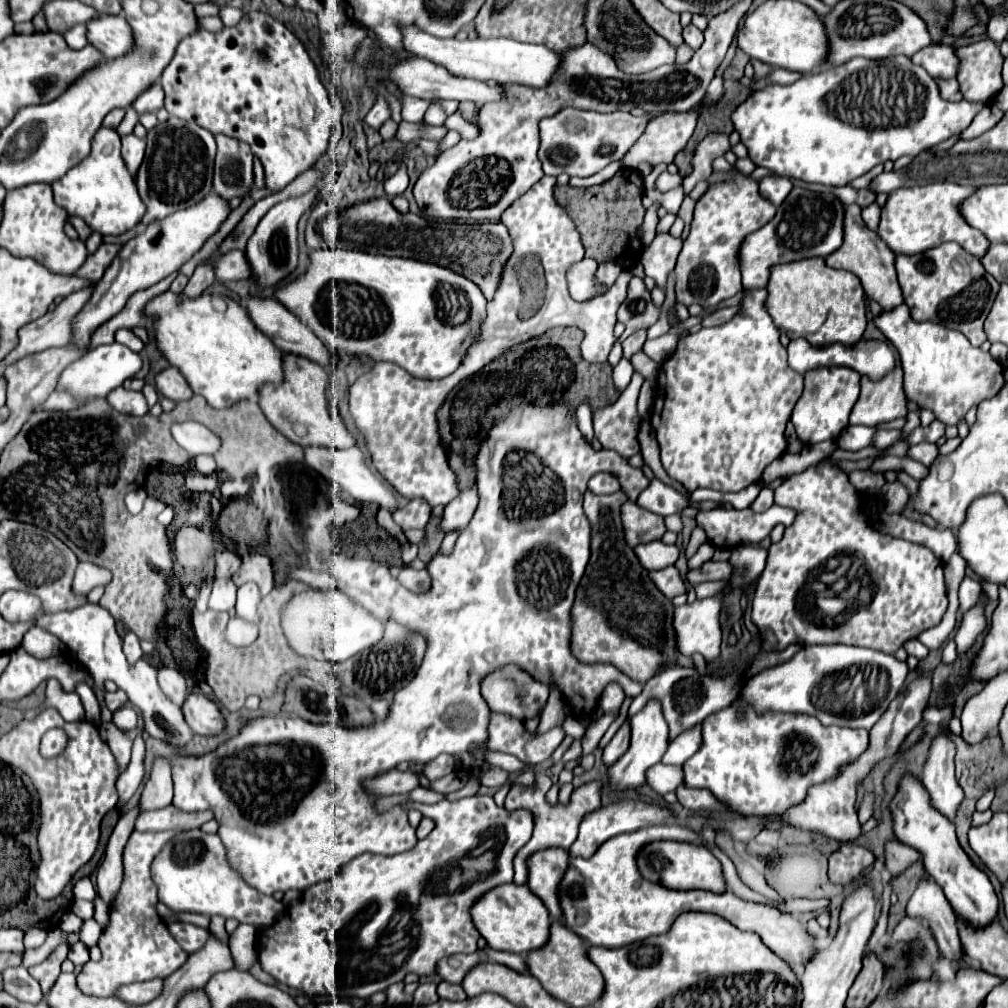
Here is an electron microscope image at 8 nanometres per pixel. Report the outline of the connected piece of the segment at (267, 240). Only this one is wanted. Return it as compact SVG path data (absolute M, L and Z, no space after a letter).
M312 189L310 193L306 193L302 197L288 199L288 201L282 201L282 203L274 205L262 217L262 221L258 223L258 231L254 231L254 235L248 241L248 265L250 265L252 279L256 281L258 289L278 285L282 279L286 279L298 267L298 233L296 233L296 225L298 225L298 219L302 217L302 213L314 201L316 191L318 189Z

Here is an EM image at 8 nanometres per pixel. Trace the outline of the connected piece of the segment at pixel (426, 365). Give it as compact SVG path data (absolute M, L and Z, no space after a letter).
M342 249L310 251L310 269L298 281L276 291L276 299L300 319L306 319L308 327L318 331L332 351L350 351L350 355L358 353L370 355L374 361L390 361L420 379L442 379L456 371L466 349L480 337L480 325L486 319L484 295L474 283L454 275L454 271L414 259Z

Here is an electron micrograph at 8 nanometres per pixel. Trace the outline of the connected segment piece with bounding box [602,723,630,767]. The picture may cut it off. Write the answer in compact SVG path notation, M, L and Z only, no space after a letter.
M624 723L618 731L616 731L616 735L612 737L612 741L606 745L606 749L604 749L604 753L602 753L602 761L604 761L604 765L614 765L626 751L628 751L628 745L630 745L630 727L628 727L628 723Z

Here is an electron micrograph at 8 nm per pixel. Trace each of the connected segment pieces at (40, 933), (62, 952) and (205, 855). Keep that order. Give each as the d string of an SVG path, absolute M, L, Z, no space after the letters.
M32 927L32 929L28 929L26 935L24 935L24 945L26 945L26 949L40 947L40 945L46 941L46 937L48 937L48 933L46 933L44 929L40 929L40 927Z
M60 943L42 963L38 963L38 965L34 965L34 967L28 969L28 973L40 983L44 995L48 995L50 987L52 987L54 981L58 979L58 975L60 975L60 965L62 965L62 961L66 959L66 955L68 955L68 943Z
M200 829L182 831L162 849L162 855L154 859L152 879L158 885L160 901L176 913L220 915L224 919L232 917L238 923L266 929L278 919L278 913L284 911L280 901L258 893L242 879L242 875L238 875L238 871L228 863L226 847L218 835L208 835Z

